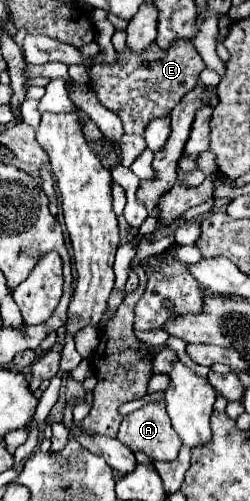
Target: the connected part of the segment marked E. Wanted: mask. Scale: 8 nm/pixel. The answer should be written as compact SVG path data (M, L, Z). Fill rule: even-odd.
M176 39L168 49L152 43L140 55L124 47L124 51L118 53L116 63L96 63L90 67L90 89L96 93L102 105L106 101L106 107L122 119L126 133L142 135L148 119L154 119L154 115L170 115L174 105L198 85L198 75L204 71L204 67L206 65L190 39ZM104 77L110 77L106 97Z

